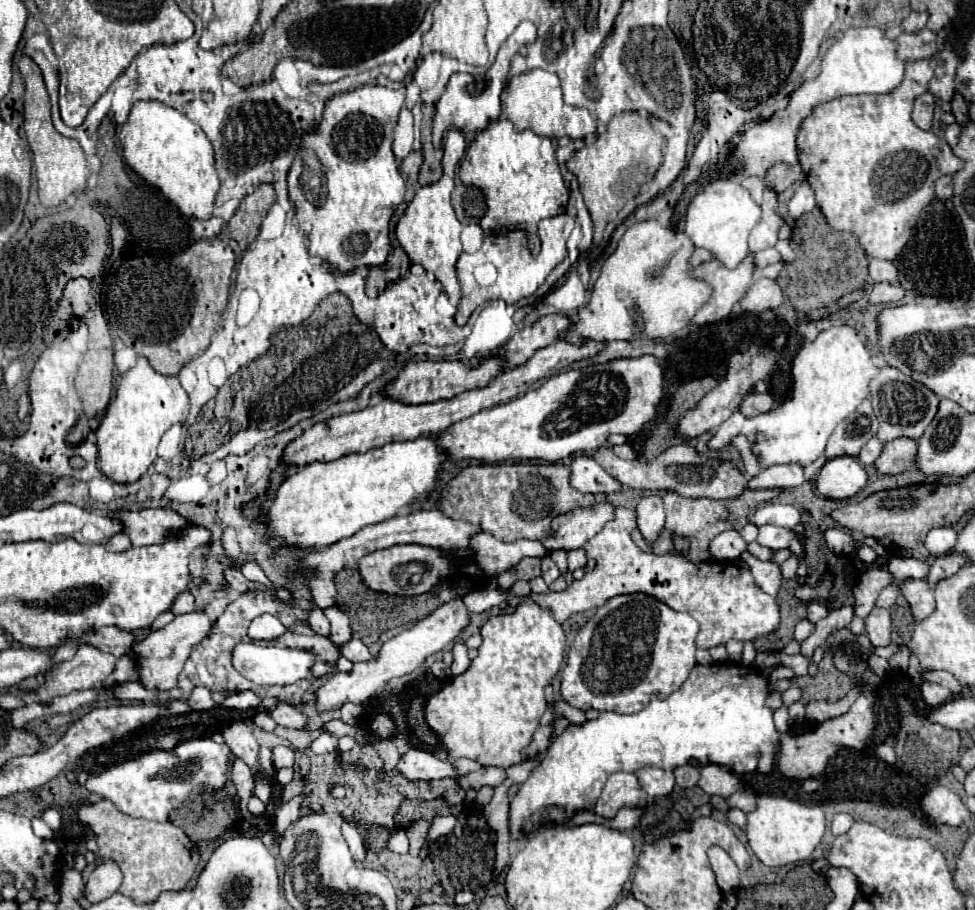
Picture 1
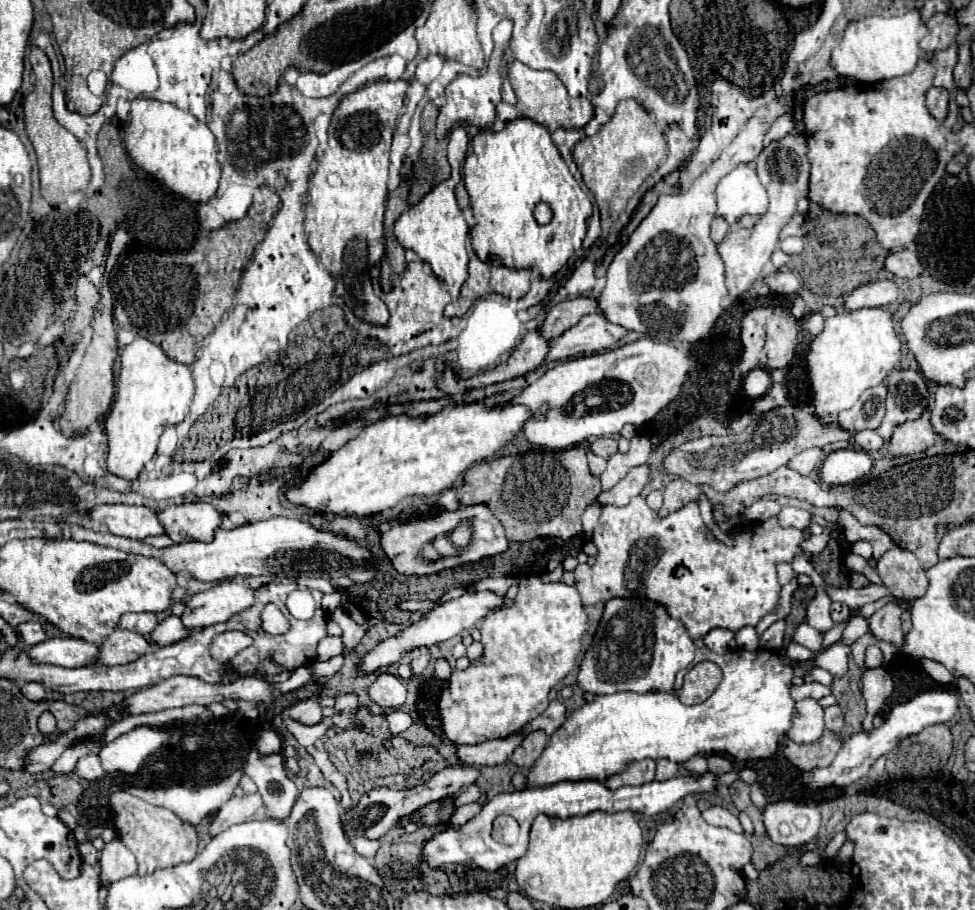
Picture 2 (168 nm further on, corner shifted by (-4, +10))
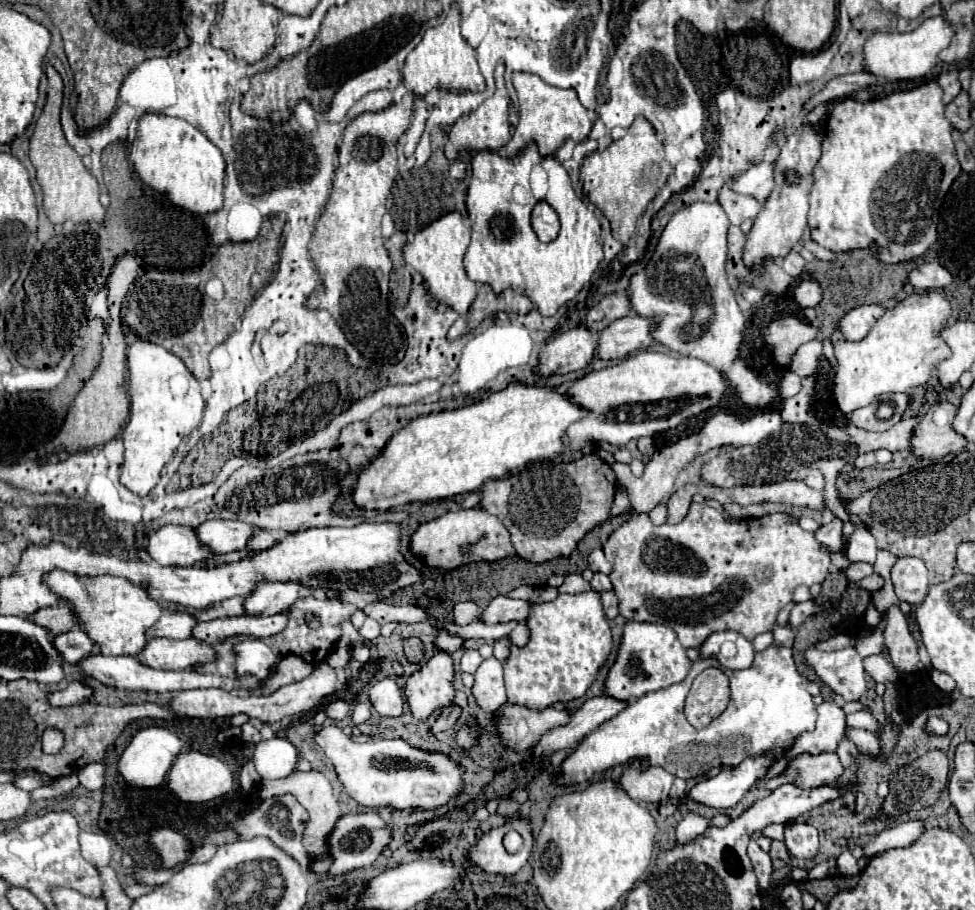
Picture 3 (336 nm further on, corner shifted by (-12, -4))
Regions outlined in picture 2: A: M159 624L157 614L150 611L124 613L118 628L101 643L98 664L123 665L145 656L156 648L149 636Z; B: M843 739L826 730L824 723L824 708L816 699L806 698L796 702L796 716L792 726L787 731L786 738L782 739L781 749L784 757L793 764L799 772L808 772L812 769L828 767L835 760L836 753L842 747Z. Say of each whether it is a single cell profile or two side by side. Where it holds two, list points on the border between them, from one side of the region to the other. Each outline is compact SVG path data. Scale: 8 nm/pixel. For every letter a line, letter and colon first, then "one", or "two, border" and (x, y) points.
A: two, border (118, 628), (127, 628), (149, 635)
B: two, border (826, 730), (819, 738), (806, 744), (797, 743), (786, 738)

